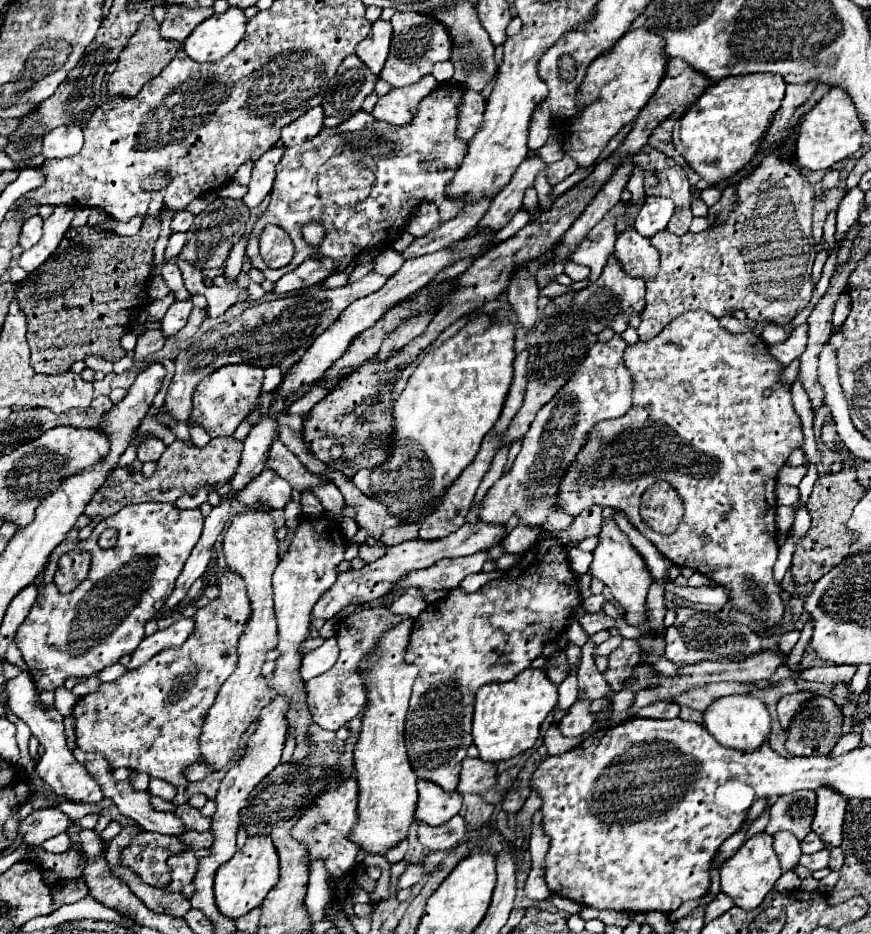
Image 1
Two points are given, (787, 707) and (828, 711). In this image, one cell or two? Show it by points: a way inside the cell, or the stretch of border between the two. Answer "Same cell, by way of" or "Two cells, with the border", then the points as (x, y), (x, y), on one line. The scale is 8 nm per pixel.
Two cells, with the border (786, 732), (789, 732), (790, 722), (794, 719), (794, 716), (797, 716), (799, 711), (802, 711), (806, 702), (814, 699), (814, 696), (818, 696)

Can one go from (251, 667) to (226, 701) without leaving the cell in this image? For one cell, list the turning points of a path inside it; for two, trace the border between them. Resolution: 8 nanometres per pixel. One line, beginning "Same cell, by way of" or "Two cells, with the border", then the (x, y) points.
Same cell, by way of (232, 680)

